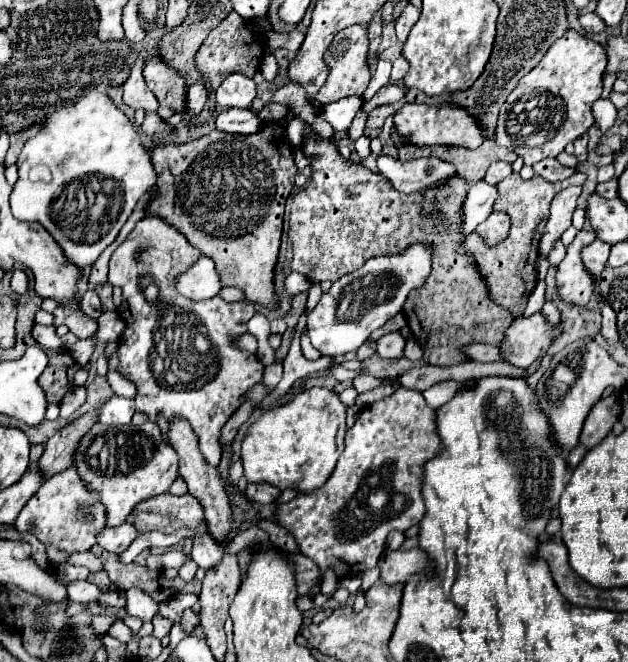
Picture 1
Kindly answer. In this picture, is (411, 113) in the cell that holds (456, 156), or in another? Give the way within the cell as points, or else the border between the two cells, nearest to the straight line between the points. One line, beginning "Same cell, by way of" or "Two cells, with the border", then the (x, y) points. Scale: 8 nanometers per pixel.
Two cells, with the border (405, 144), (413, 145), (417, 148), (437, 145), (474, 150), (481, 146), (485, 139)

